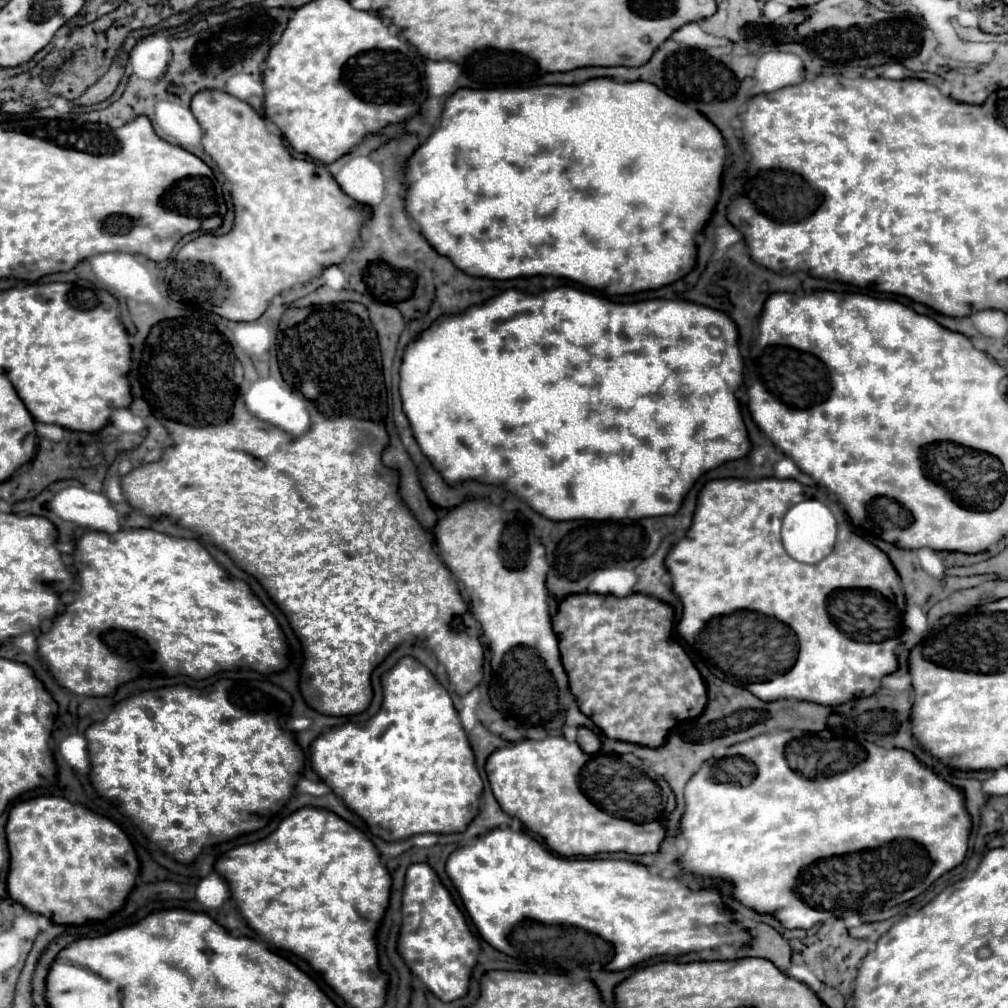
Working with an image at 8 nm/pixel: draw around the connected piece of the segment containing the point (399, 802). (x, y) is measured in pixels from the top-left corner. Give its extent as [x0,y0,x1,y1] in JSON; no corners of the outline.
[311,658,483,842]

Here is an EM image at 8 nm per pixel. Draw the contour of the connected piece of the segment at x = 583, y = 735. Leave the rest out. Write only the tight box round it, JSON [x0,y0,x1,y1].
[577,728,601,754]

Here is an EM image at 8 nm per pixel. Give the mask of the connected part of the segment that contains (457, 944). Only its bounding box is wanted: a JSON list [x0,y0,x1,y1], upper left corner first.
[399,864,481,1002]

